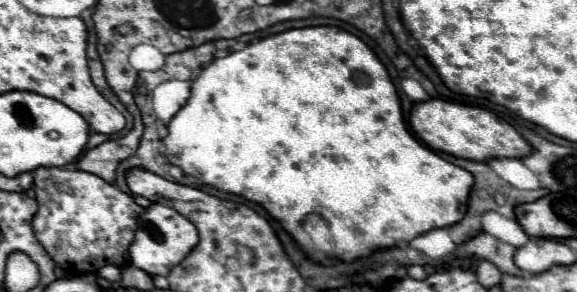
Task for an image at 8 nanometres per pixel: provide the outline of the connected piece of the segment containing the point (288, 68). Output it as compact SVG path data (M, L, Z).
M304 27L304 29L290 29L278 35L270 35L260 39L242 51L228 53L222 59L214 59L206 65L200 75L192 81L192 95L188 103L174 115L168 123L168 137L162 139L165 146L166 159L180 167L184 175L196 177L204 185L216 187L220 191L240 195L252 203L258 203L266 209L266 213L276 219L296 241L300 251L314 263L326 265L334 261L352 263L362 257L372 255L380 249L392 249L398 243L410 243L412 239L432 231L432 229L446 229L462 221L468 209L468 191L472 191L472 173L462 167L456 167L434 153L430 147L422 145L406 127L400 97L396 87L384 67L384 63L376 57L376 53L356 35L338 29L338 27Z

